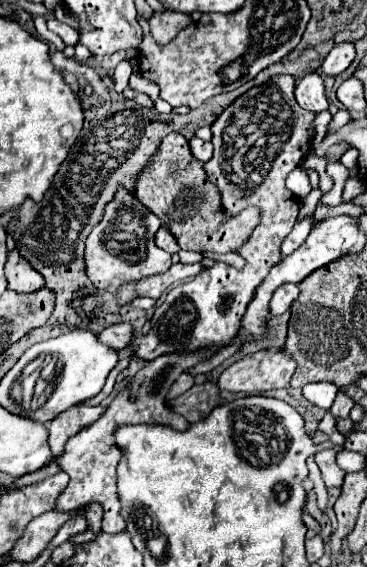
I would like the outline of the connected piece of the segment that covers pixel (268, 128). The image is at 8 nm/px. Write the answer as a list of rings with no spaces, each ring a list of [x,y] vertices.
[[[276,74],[270,82],[254,86],[238,96],[214,120],[210,126],[214,156],[204,164],[204,170],[220,190],[224,216],[234,216],[248,206],[256,206],[260,208],[260,224],[248,242],[238,248],[238,254],[246,260],[242,270],[226,262],[216,262],[196,274],[188,284],[176,286],[164,296],[150,320],[150,332],[134,332],[130,344],[134,356],[154,360],[166,352],[224,346],[236,336],[254,288],[264,280],[270,268],[282,260],[280,244],[296,224],[300,202],[284,182],[310,152],[310,126],[314,118],[316,112],[308,112],[296,102],[294,78],[290,74]]]

